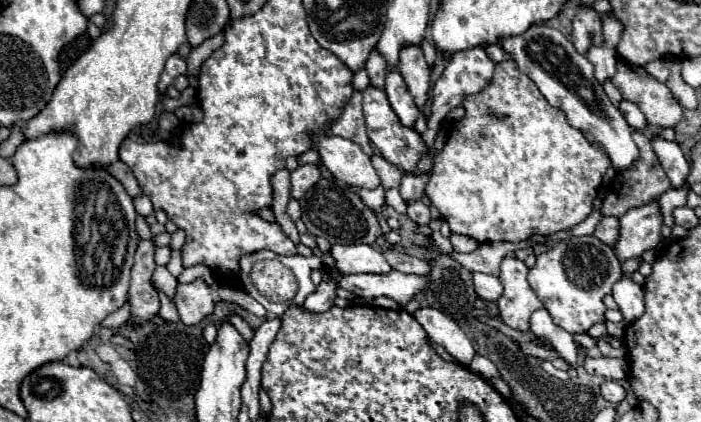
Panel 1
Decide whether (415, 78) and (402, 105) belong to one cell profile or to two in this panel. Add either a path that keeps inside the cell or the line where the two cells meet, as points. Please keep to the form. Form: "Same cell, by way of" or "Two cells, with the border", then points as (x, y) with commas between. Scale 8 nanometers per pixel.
Two cells, with the border (398, 68), (399, 73), (401, 73), (407, 84), (411, 97), (415, 100), (417, 107), (420, 108)

